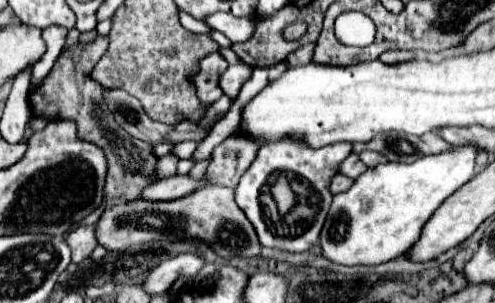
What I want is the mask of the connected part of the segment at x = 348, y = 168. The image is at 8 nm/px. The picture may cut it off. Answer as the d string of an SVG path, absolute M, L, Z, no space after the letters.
M350 154L350 156L340 164L340 168L338 168L340 174L344 174L344 176L348 176L348 178L352 178L352 180L356 180L364 170L366 170L366 166L364 166L364 162L362 162L356 154Z

